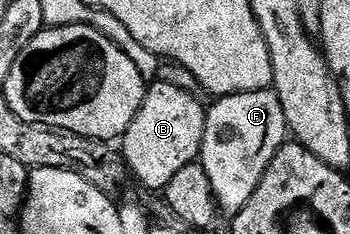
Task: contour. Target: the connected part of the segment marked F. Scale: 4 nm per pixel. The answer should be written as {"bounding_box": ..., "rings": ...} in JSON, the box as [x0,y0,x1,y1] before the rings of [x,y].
{"bounding_box":[199,90,286,218],"rings":[[[272,90],[223,96],[214,104],[217,105],[208,109],[205,118],[205,133],[201,143],[199,162],[203,166],[207,178],[211,178],[211,190],[217,199],[218,209],[224,215],[226,212],[226,217],[232,218],[241,213],[243,206],[247,206],[247,202],[257,189],[271,158],[281,149],[281,145],[286,143],[285,115],[276,92]]]}

